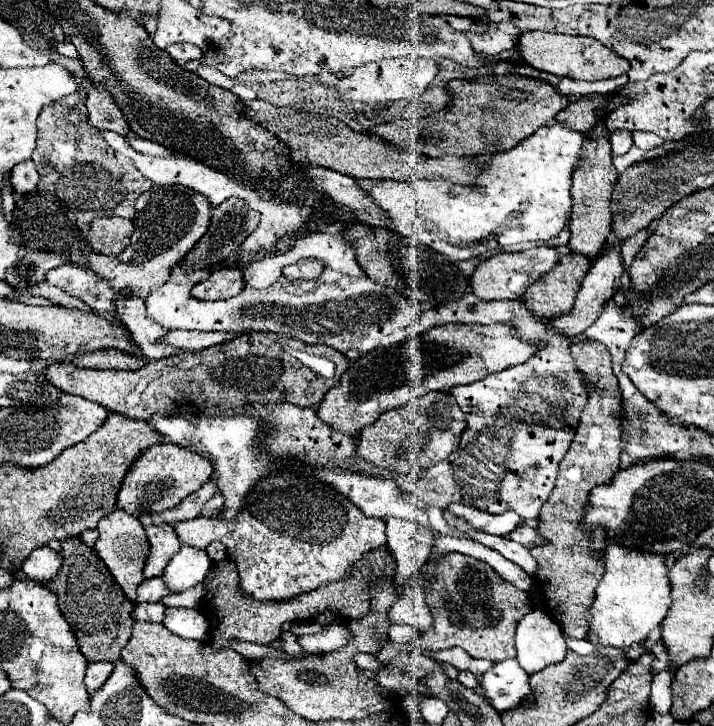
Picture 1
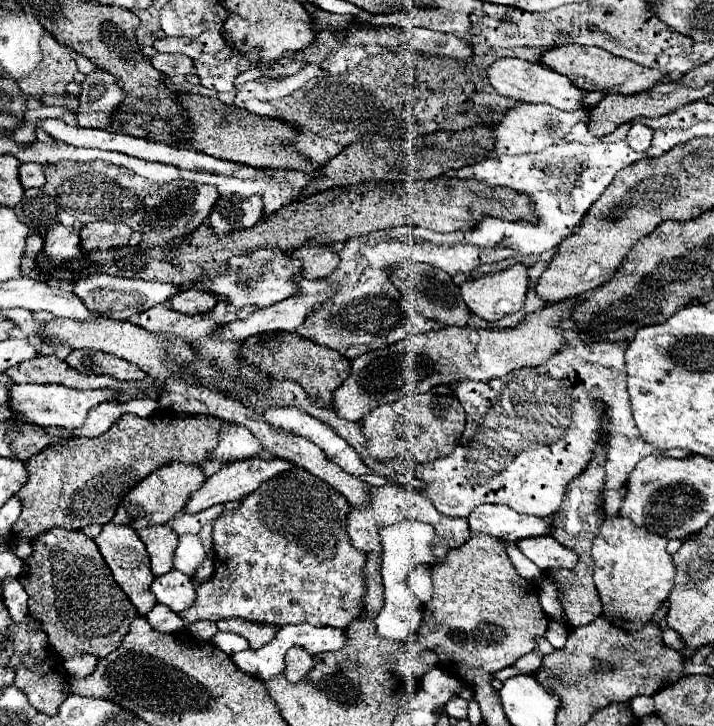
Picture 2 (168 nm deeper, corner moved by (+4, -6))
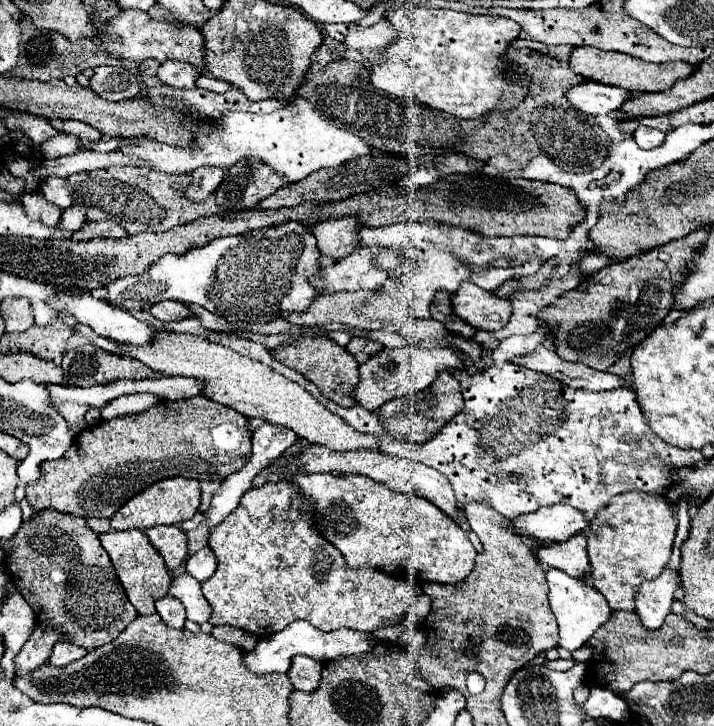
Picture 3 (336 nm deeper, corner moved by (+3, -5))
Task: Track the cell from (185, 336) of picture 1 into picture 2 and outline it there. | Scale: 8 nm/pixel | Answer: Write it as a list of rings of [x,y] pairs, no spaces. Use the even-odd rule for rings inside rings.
[[[324,278],[320,280],[308,280],[302,279],[299,282],[299,287],[302,290],[310,290],[310,292],[304,292],[304,294],[298,294],[298,296],[290,296],[290,300],[280,300],[278,304],[272,304],[270,308],[262,308],[262,310],[256,310],[252,316],[244,318],[244,320],[236,320],[236,322],[230,322],[226,326],[220,326],[214,330],[214,336],[218,340],[246,340],[250,336],[258,336],[258,334],[266,334],[266,332],[276,332],[276,330],[282,330],[282,332],[296,332],[296,328],[304,322],[306,314],[310,312],[310,308],[318,302],[324,302],[326,298],[330,298],[334,294],[332,286],[326,284]]]

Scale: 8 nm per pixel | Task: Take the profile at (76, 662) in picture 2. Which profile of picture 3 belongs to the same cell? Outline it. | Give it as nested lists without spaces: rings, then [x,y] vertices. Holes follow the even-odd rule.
[[[59,641],[55,647],[53,647],[53,653],[51,653],[51,659],[49,663],[51,665],[59,665],[59,667],[65,667],[67,663],[83,657],[87,651],[73,645],[73,643],[65,643],[65,641]]]

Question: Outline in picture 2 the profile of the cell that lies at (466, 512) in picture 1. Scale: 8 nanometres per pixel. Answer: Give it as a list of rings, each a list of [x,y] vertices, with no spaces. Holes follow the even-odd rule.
[[[494,504],[476,506],[468,516],[468,524],[472,530],[480,530],[488,536],[494,536],[510,544],[530,536],[546,536],[552,528],[546,518],[518,514],[508,506]]]

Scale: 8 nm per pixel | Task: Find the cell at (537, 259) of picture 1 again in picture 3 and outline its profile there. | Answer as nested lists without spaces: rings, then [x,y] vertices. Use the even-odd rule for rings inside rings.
[[[469,281],[459,287],[451,299],[451,305],[455,315],[481,331],[497,331],[505,327],[513,311],[509,299],[499,299]]]

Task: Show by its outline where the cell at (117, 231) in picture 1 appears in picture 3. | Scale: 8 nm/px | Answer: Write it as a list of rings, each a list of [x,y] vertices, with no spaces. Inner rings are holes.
[[[85,221],[83,227],[73,233],[75,241],[87,241],[87,239],[95,239],[95,237],[123,239],[123,237],[127,237],[127,231],[113,221]]]

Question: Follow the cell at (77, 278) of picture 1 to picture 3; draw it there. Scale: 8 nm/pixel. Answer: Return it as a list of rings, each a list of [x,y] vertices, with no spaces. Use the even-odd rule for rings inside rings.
[[[289,221],[255,229],[247,235],[213,239],[183,255],[167,253],[139,277],[123,277],[109,283],[109,303],[127,311],[149,311],[153,303],[171,299],[197,303],[227,323],[269,323],[293,311],[307,311],[317,297],[309,277],[319,275],[319,249],[311,229]]]

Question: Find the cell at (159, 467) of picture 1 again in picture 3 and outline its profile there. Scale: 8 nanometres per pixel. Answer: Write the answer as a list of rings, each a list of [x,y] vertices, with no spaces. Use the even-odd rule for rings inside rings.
[[[171,477],[163,479],[161,483],[155,483],[135,495],[131,501],[127,501],[113,517],[111,517],[111,527],[115,531],[129,531],[129,529],[149,529],[155,525],[173,525],[191,519],[201,505],[201,491],[199,491],[199,481],[195,479],[185,479],[185,477]]]

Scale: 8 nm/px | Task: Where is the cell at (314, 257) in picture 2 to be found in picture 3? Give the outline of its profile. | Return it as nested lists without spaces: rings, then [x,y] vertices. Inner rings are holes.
[[[355,215],[329,217],[313,227],[319,251],[331,259],[343,259],[359,245],[359,221]]]

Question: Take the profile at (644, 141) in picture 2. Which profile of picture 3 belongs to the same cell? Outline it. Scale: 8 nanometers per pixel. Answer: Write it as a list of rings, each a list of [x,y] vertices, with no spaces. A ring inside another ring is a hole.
[[[639,125],[637,131],[633,133],[633,139],[637,141],[639,147],[653,149],[653,147],[659,147],[659,143],[663,143],[665,133],[657,131],[657,129],[651,129],[651,127],[645,127],[645,125]]]

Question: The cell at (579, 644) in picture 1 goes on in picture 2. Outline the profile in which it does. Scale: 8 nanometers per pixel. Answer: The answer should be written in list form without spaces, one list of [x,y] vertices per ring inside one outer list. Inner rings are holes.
[[[551,620],[545,637],[555,649],[560,649],[565,646],[567,637],[566,631],[566,628],[561,623]]]

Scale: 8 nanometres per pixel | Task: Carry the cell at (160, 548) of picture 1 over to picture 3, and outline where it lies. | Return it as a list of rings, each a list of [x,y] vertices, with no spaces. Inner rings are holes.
[[[157,525],[145,531],[153,547],[163,555],[165,565],[173,571],[187,555],[187,537],[179,525]]]

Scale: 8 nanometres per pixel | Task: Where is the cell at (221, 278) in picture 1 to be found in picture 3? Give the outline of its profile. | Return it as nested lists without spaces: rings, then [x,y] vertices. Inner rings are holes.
[[[163,301],[149,307],[149,313],[159,321],[181,321],[191,317],[191,311],[179,301]]]

